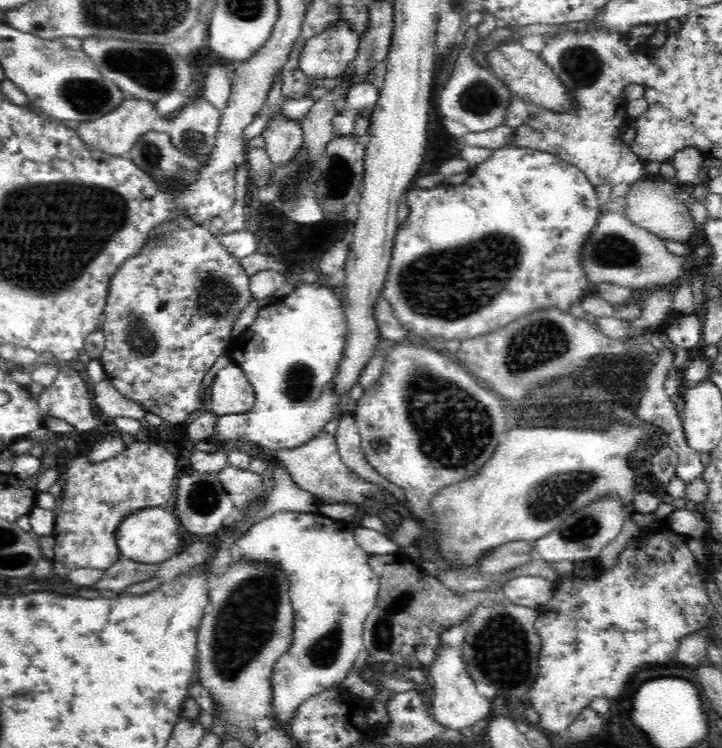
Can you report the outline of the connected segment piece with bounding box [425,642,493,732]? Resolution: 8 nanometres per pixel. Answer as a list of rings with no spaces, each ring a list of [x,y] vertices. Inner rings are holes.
[[[441,642],[437,647],[436,658],[432,663],[428,668],[425,668],[434,680],[434,690],[431,696],[432,714],[444,728],[451,728],[460,732],[464,728],[474,726],[480,720],[491,718],[493,715],[492,701],[480,695],[476,690],[475,680],[472,680],[466,671],[461,648],[452,648]]]

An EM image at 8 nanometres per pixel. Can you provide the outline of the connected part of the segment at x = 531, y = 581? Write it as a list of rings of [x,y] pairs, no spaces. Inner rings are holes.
[[[518,576],[504,582],[505,599],[513,604],[533,609],[548,603],[554,595],[557,582],[539,576]]]

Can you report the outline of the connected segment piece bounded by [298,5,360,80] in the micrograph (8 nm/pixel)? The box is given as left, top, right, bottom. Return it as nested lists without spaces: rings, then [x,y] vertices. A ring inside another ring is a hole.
[[[338,5],[338,23],[326,26],[326,30],[306,40],[303,52],[299,56],[298,67],[312,80],[338,78],[347,72],[351,63],[358,57],[359,40],[359,34],[350,28],[343,14],[339,12]]]

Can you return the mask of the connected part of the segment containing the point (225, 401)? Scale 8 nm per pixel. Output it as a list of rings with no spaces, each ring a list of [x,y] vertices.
[[[232,360],[216,374],[207,396],[211,401],[210,410],[218,416],[246,414],[254,408],[254,389]]]

